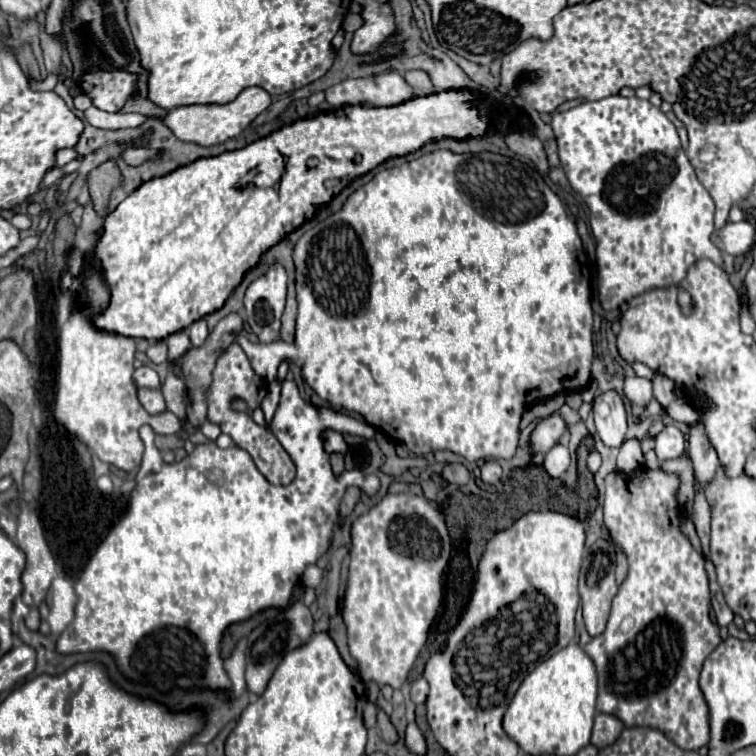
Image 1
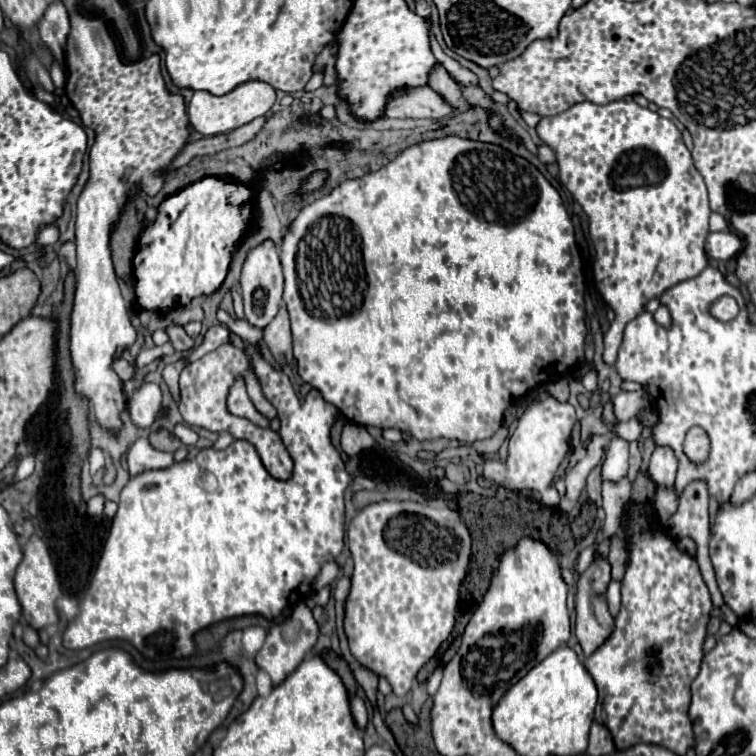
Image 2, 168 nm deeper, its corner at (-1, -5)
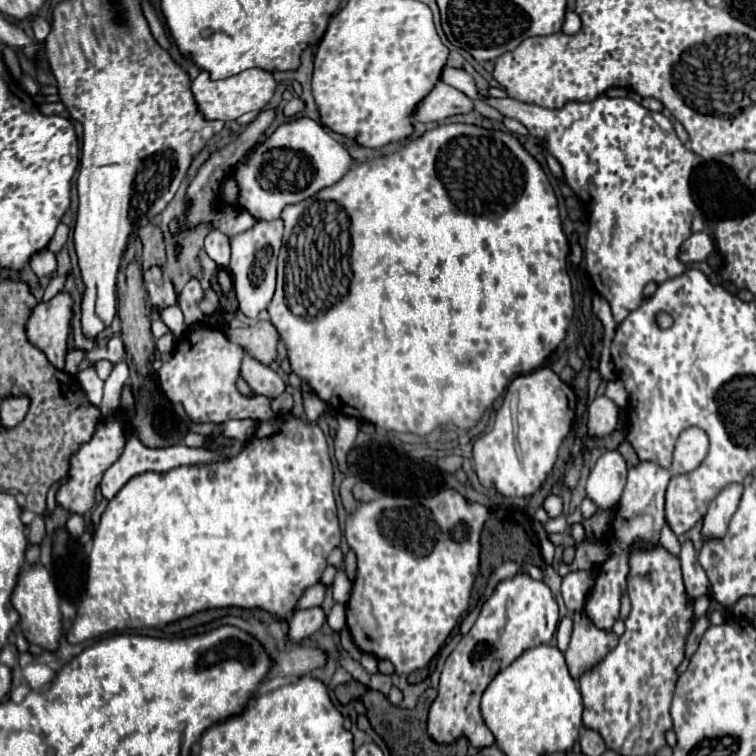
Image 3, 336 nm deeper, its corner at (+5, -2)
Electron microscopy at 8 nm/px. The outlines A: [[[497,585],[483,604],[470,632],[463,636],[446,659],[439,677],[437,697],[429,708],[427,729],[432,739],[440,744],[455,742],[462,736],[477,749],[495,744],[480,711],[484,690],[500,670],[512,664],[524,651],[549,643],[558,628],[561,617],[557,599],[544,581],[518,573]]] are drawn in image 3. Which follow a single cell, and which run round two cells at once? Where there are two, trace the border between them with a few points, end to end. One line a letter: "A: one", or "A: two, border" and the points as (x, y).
A: one

